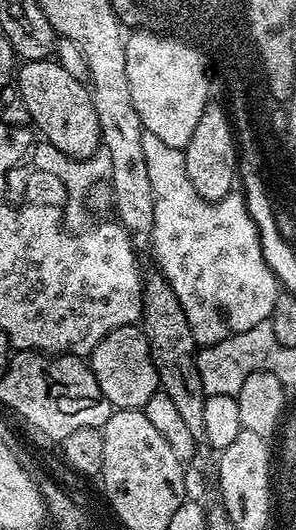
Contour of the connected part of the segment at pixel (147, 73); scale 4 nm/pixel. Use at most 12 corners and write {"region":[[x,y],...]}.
{"region":[[125,38],[144,131],[187,149],[212,92],[198,45]]}

